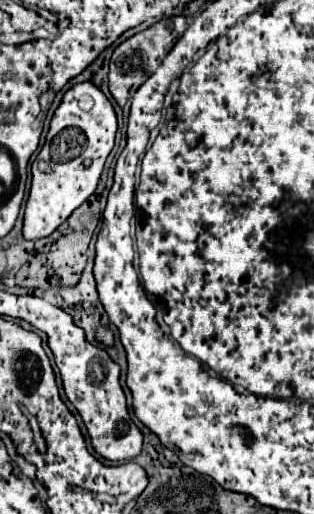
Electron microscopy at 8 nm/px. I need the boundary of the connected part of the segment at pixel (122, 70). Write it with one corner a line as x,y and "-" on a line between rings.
185,17
161,19
155,25
151,25
149,29
133,35
131,39
121,43
113,51
113,57
111,57
111,63
109,63
109,91
111,91
113,99
117,101
117,105
127,103
131,89
137,89
153,73
153,69
163,61
163,57
171,51
177,37
181,37
185,33
185,29
187,29

